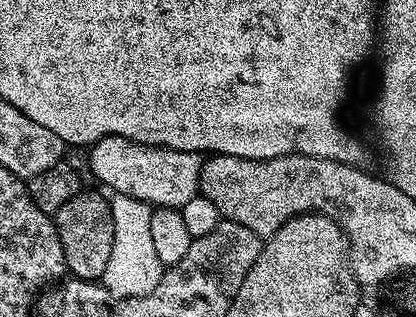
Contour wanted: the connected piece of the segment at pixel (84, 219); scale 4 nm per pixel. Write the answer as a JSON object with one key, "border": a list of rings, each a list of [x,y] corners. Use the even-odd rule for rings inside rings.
{"border":[[[89,188],[82,189],[80,194],[71,196],[71,200],[67,200],[57,214],[52,215],[59,232],[59,244],[63,244],[65,269],[72,277],[85,282],[101,279],[107,268],[107,260],[111,260],[111,248],[115,245],[115,220],[109,207],[110,199],[101,194]]]}

